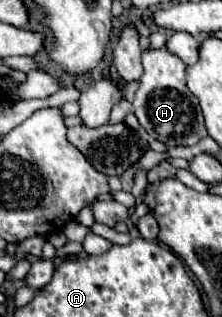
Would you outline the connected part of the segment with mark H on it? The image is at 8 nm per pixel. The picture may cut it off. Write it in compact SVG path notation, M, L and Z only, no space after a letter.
M146 50L142 54L144 74L140 76L140 86L132 100L134 114L140 126L156 140L164 142L168 148L174 146L194 146L206 136L204 118L196 96L186 86L186 64L170 54L168 50Z

